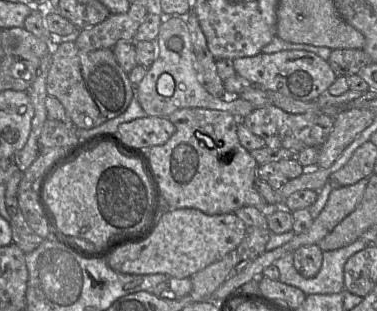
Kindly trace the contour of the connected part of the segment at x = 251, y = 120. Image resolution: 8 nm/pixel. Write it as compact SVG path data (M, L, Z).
M271 104L255 108L239 121L252 133L261 137L267 147L284 148L299 153L314 146L311 129L320 114L322 114L320 110L291 114Z

